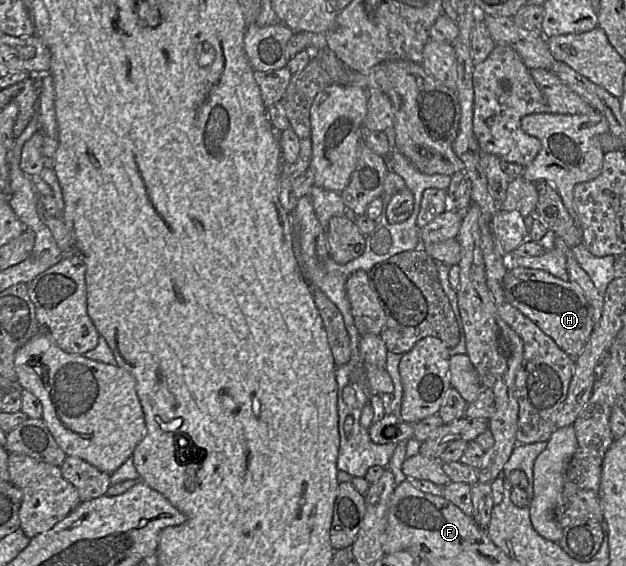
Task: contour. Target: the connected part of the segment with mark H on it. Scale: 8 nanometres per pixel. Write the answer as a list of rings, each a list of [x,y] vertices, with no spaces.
[[[509,267],[503,278],[507,301],[530,319],[571,358],[576,358],[585,346],[592,329],[592,309],[581,288],[540,269]]]

